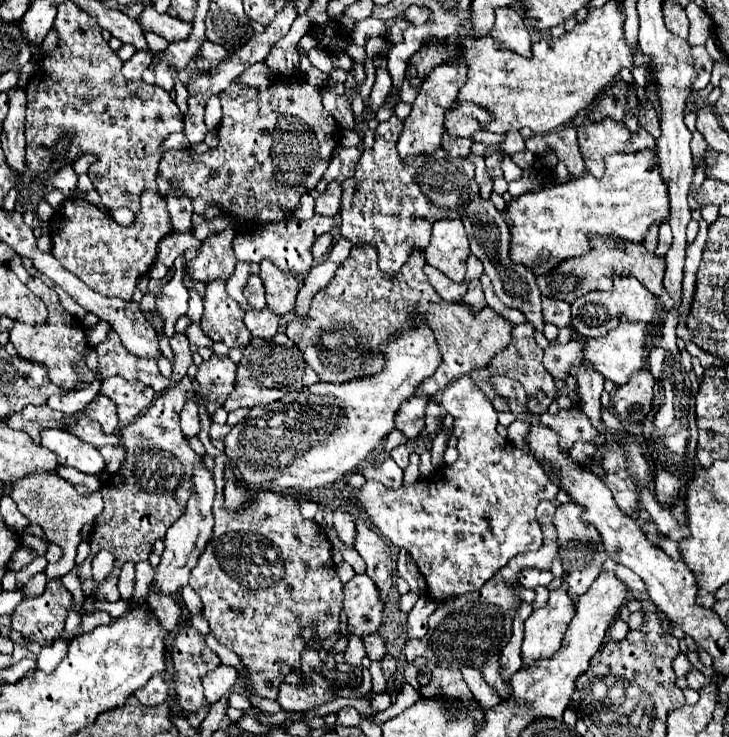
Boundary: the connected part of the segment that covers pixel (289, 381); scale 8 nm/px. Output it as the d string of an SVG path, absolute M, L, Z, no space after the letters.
M278 332L270 340L252 338L238 364L238 374L236 374L238 386L224 402L224 408L230 412L242 406L248 406L248 408L268 406L280 400L284 394L292 390L300 390L302 378L304 378L304 354L300 354L300 348L296 348L296 344L286 334Z

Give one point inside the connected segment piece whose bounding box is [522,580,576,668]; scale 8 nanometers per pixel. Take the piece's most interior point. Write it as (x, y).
(544, 631)

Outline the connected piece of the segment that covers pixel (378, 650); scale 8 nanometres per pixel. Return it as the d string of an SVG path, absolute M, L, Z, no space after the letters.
M380 634L362 636L362 640L364 640L364 646L366 646L366 652L368 652L370 660L380 660L384 656L386 648L384 648L384 640L380 638Z

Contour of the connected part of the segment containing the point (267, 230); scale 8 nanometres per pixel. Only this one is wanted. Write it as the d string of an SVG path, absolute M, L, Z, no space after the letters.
M316 214L312 220L296 220L296 218L288 218L286 222L270 222L264 224L260 228L254 230L246 230L240 232L234 240L234 254L240 262L262 262L262 260L270 260L274 262L280 270L292 272L292 274L304 274L312 268L312 258L310 258L310 250L314 240L324 234L330 232L336 226L336 218L324 218L320 214Z

